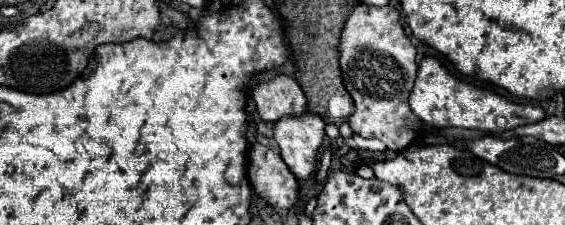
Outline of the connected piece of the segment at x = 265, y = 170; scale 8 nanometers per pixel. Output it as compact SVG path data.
M253 144L249 150L247 176L253 190L269 204L277 208L297 206L297 182L289 172L283 158L263 144Z

